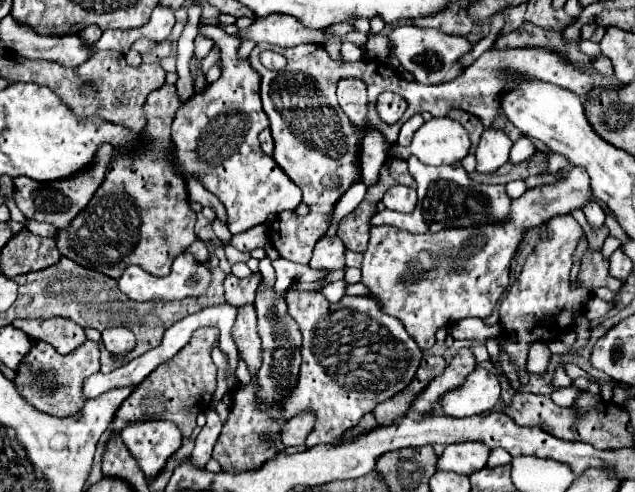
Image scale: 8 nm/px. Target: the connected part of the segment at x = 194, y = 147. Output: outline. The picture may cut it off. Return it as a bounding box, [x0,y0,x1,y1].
[173,24,301,234]

